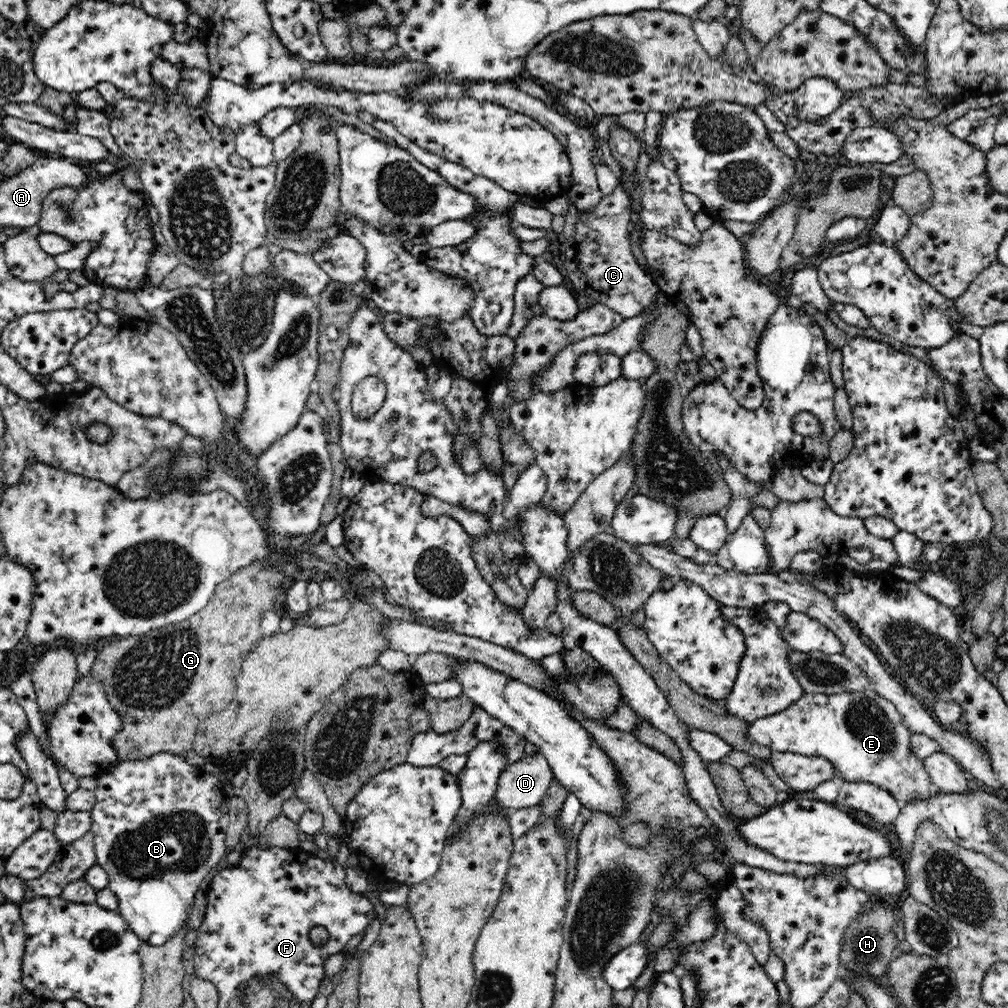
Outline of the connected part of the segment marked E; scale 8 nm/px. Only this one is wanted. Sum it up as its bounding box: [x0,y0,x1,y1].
[747,688,938,804]

